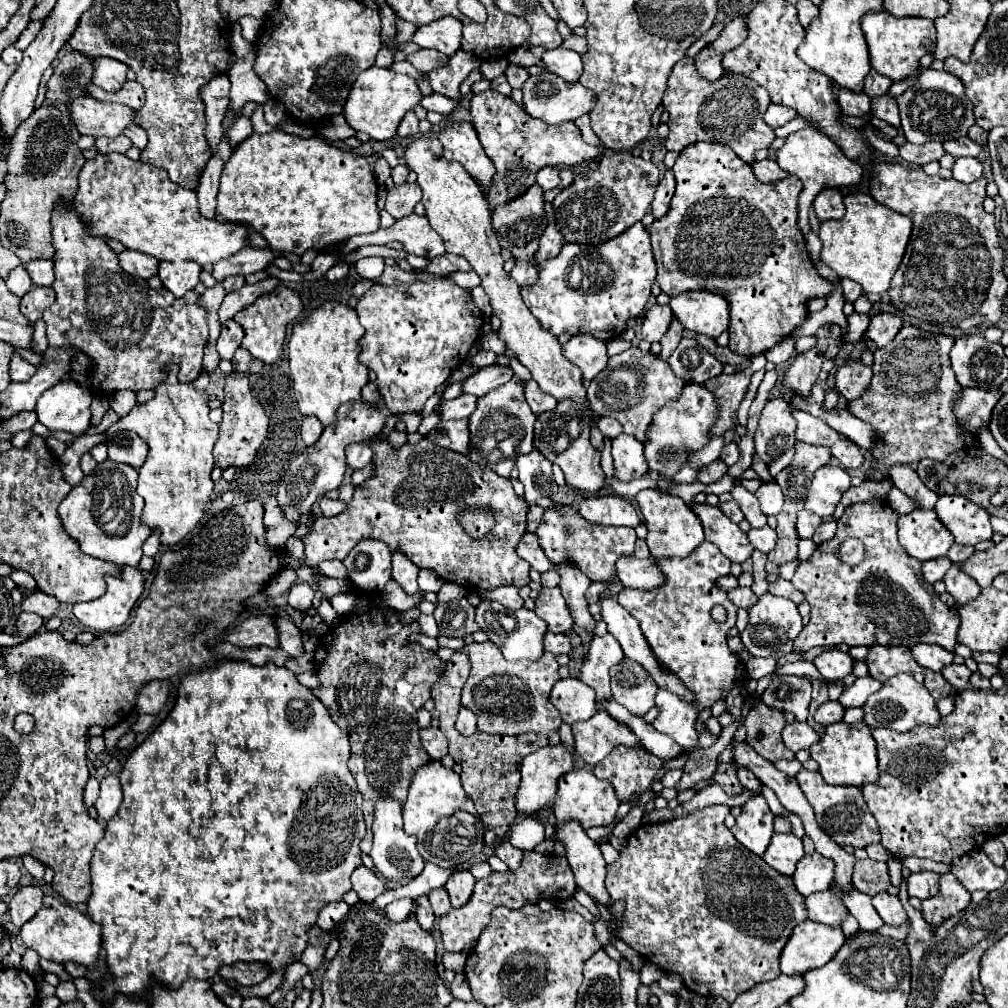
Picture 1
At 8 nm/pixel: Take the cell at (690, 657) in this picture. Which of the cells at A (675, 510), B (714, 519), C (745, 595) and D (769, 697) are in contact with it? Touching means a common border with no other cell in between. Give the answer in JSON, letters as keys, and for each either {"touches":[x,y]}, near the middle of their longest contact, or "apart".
{"A":{"touches":[682,556]},"B":{"touches":[719,549]},"C":{"touches":[731,600]},"D":"apart"}

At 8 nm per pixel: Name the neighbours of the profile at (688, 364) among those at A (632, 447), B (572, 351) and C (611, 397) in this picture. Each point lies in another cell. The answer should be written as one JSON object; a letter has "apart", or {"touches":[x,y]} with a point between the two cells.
{"A":"apart","B":"apart","C":{"touches":[675,373]}}

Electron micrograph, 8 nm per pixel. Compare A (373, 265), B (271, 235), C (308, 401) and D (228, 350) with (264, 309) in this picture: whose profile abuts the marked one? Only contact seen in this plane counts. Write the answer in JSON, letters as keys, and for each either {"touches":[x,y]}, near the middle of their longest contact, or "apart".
{"A":"apart","B":"apart","C":{"touches":[299,319]},"D":{"touches":[241,328]}}

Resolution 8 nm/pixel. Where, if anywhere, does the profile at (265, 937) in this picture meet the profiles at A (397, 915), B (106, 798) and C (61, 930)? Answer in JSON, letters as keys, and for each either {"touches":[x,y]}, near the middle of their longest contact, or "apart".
{"A":"apart","B":{"touches":[122,798]},"C":{"touches":[101,929]}}

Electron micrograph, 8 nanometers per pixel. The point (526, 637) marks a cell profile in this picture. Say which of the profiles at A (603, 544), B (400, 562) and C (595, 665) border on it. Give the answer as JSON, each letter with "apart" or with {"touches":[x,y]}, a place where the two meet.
{"A":"apart","B":"apart","C":"apart"}

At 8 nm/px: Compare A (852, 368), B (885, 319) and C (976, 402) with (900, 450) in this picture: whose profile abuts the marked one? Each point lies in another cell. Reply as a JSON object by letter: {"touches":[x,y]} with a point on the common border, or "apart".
{"A":{"touches":[865,389]},"B":{"touches":[892,338]},"C":{"touches":[956,416]}}

